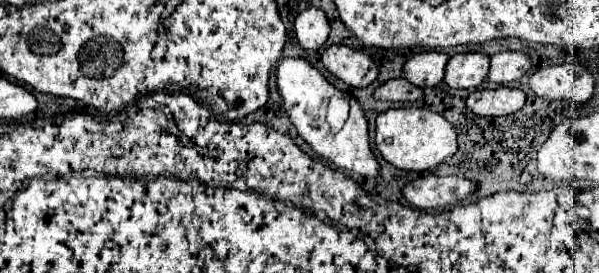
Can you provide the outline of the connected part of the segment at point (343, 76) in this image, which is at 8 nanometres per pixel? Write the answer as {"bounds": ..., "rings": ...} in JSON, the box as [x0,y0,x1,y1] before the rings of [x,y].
{"bounds":[321,45,379,87],"rings":[[[345,45],[327,47],[321,55],[321,63],[333,77],[349,87],[367,87],[377,79],[379,73],[375,61],[369,55]]]}

